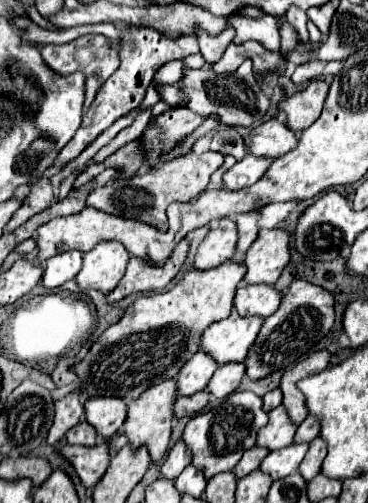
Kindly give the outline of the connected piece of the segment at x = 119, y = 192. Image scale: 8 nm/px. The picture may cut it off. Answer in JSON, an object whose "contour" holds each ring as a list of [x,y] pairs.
{"contour":[[[186,153],[178,159],[166,161],[166,163],[158,163],[156,167],[148,169],[146,173],[136,173],[132,177],[118,177],[108,181],[104,187],[94,189],[88,199],[86,199],[86,207],[94,207],[98,211],[104,211],[108,215],[116,215],[116,217],[126,217],[126,219],[134,219],[134,221],[142,221],[148,225],[154,225],[162,231],[168,229],[168,219],[166,219],[166,207],[170,203],[186,203],[196,199],[208,185],[210,175],[218,169],[218,165],[222,165],[224,155],[222,153],[202,153],[202,155],[194,155],[194,153]]]}

